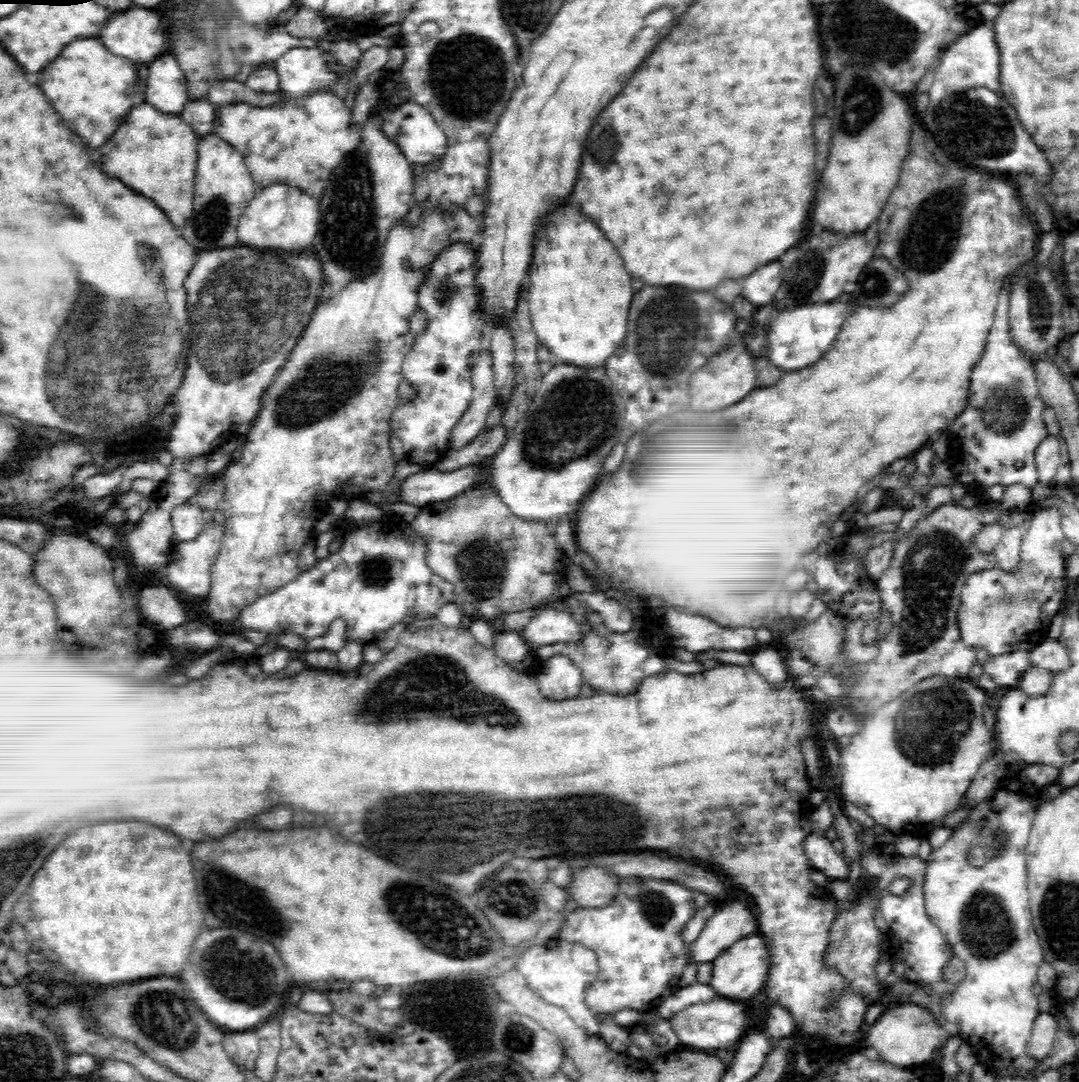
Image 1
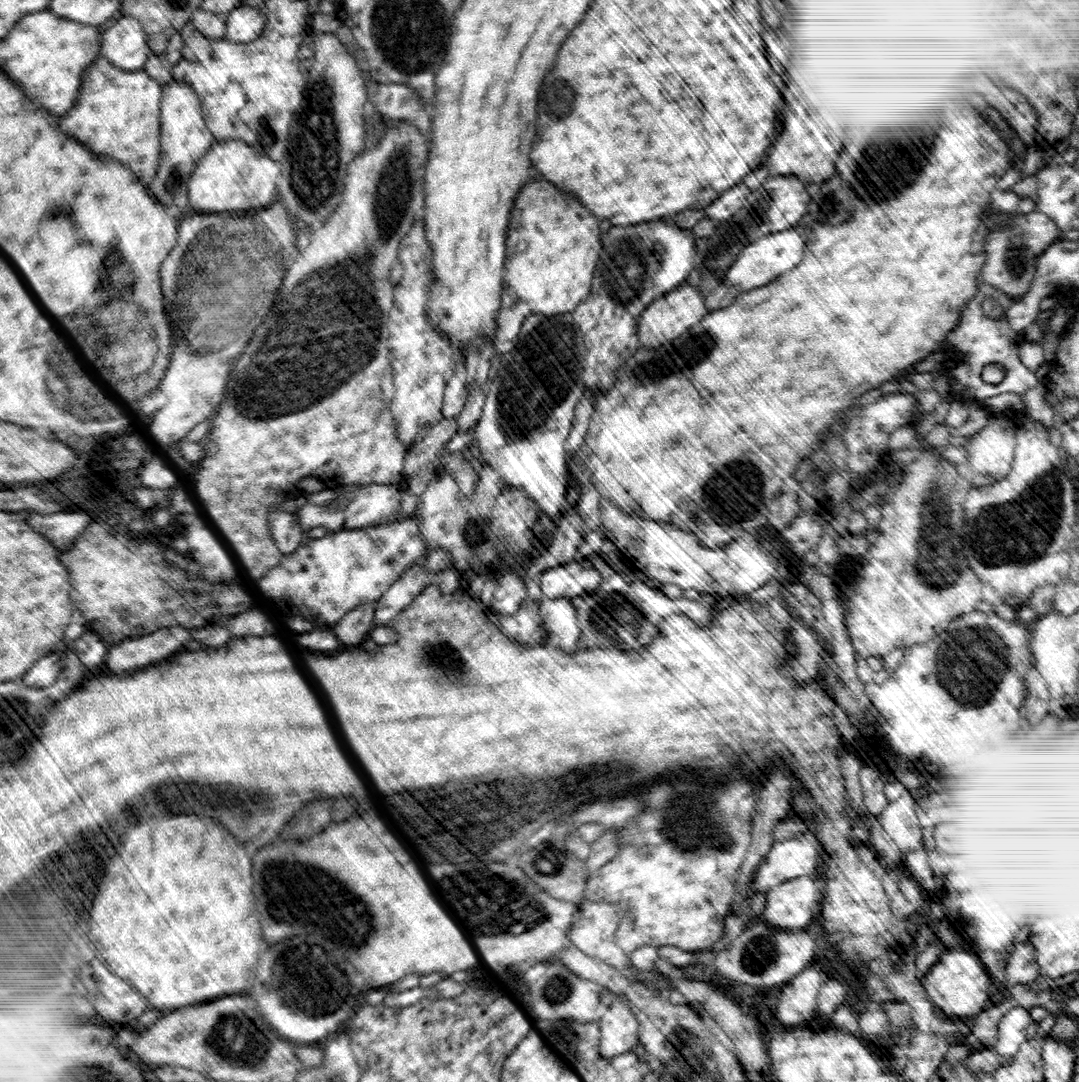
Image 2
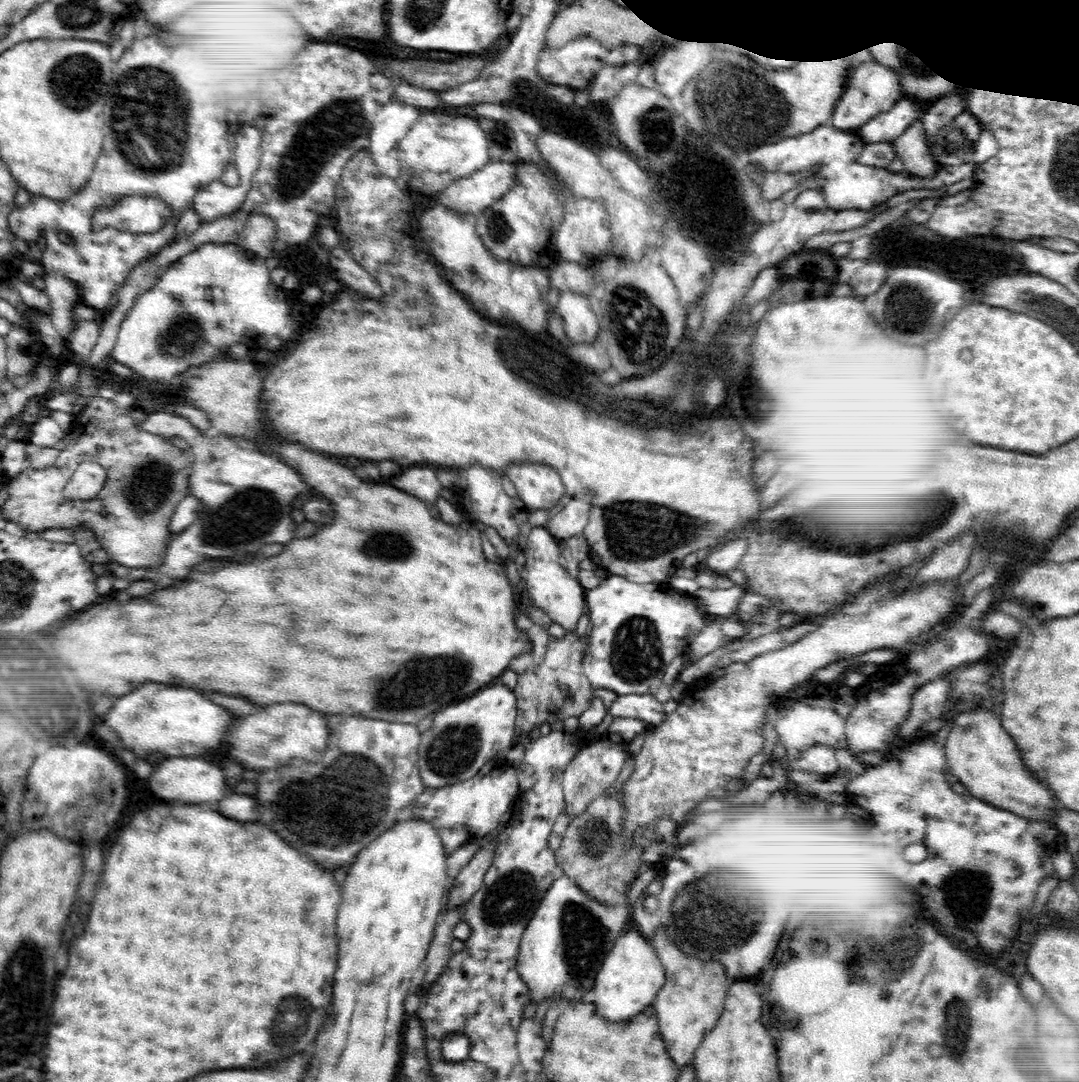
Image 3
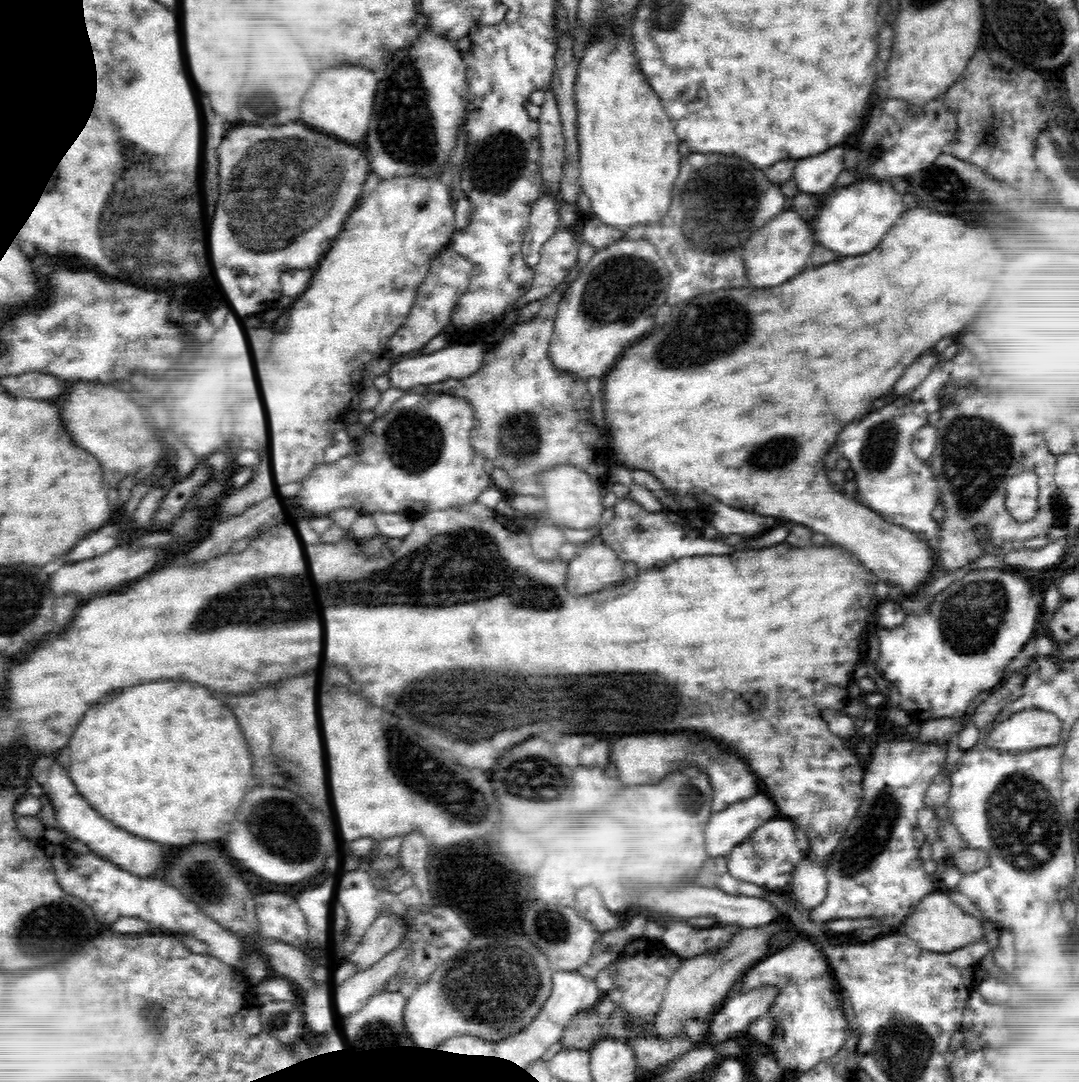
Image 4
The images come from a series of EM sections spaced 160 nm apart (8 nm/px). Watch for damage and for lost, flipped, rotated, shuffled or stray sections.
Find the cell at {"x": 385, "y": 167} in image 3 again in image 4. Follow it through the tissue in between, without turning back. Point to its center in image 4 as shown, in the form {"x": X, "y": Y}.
{"x": 809, "y": 883}

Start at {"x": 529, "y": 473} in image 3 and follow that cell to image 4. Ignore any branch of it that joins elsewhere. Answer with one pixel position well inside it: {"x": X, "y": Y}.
{"x": 596, "y": 567}

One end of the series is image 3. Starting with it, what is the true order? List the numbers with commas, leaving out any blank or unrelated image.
3, 4, 1, 2

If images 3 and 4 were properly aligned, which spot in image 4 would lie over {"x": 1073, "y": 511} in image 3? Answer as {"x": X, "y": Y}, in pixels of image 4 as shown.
{"x": 67, "y": 654}

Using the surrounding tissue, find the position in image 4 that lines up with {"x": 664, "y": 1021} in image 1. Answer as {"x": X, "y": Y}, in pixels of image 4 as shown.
{"x": 692, "y": 901}

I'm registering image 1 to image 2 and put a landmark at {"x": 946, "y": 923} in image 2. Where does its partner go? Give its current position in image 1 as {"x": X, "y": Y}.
{"x": 890, "y": 973}

